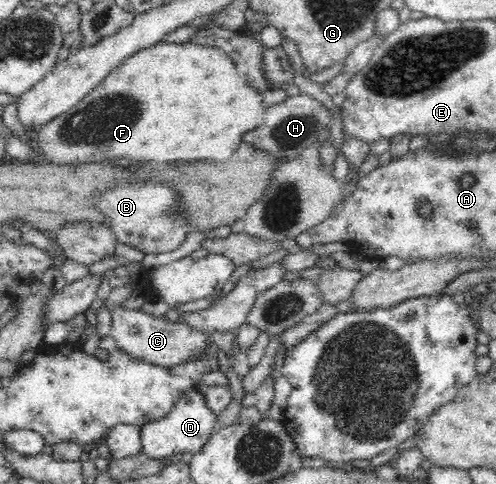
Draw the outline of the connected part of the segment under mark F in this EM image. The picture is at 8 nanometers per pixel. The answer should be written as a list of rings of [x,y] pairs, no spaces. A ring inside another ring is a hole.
[[[162,41],[158,46],[149,47],[134,57],[130,57],[119,69],[110,73],[102,84],[98,85],[88,97],[81,103],[78,103],[67,113],[57,116],[48,124],[39,127],[33,131],[33,137],[36,139],[34,148],[39,150],[46,159],[52,164],[70,163],[72,161],[94,161],[94,159],[106,159],[106,157],[134,157],[142,161],[190,161],[190,159],[228,159],[232,157],[238,147],[242,145],[242,139],[248,133],[254,132],[259,126],[263,125],[262,117],[269,111],[268,103],[256,87],[249,83],[249,79],[241,74],[233,58],[225,49],[218,46],[209,46],[198,42],[190,41],[184,43],[166,43]]]

